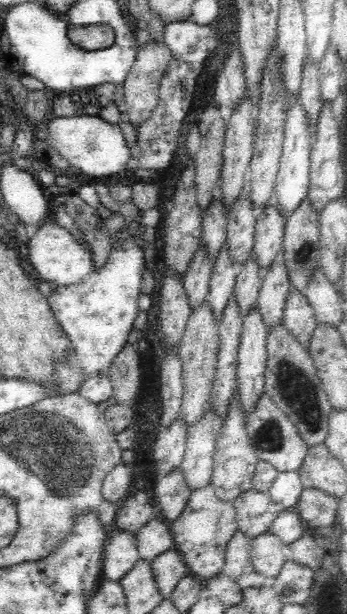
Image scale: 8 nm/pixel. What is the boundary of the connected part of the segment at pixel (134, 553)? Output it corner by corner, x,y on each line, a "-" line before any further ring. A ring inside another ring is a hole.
113,528
103,547
102,571
111,582
122,580
141,561
137,548
137,539
129,531

